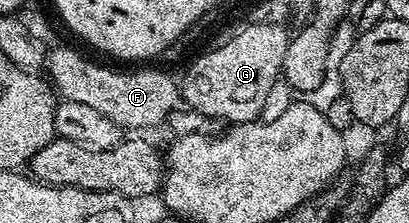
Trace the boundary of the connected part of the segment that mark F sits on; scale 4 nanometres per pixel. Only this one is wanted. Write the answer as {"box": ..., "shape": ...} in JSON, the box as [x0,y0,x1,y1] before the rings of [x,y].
{"box":[45,46,181,130],"shape":[[[65,46],[55,49],[52,47],[48,51],[45,70],[56,93],[63,100],[79,102],[94,108],[113,123],[127,130],[149,128],[161,123],[181,102],[180,87],[176,79],[173,80],[159,70],[121,72],[97,64]]]}

